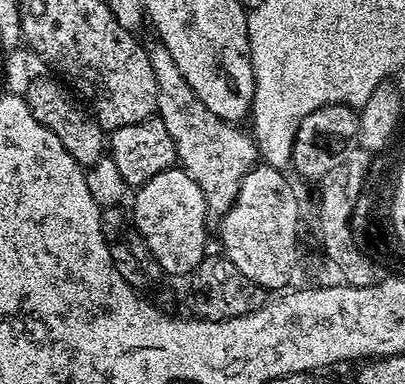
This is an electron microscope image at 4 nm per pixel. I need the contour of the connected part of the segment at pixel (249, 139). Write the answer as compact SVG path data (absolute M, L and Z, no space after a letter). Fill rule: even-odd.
M160 42L148 49L151 70L155 70L155 90L157 91L156 115L167 126L167 134L171 134L171 142L175 142L175 150L180 167L203 190L206 209L210 213L232 212L241 192L245 177L253 171L259 160L257 142L248 131L245 132L236 123L221 120L191 90L187 78L175 66L175 58L171 58L171 50L167 50Z

